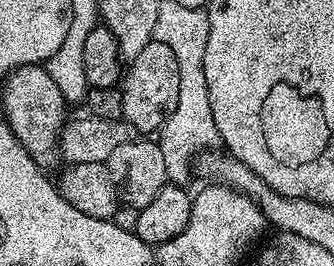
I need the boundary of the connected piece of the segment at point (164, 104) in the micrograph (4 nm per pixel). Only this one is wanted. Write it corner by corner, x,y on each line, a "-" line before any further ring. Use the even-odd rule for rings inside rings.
154,39
145,43
145,48
130,60
123,75
121,88
123,90
123,120
131,126
136,134
158,134
169,119
169,115
173,115
173,111
177,111
177,95
181,91
181,71
177,67
177,55
173,55
173,47

